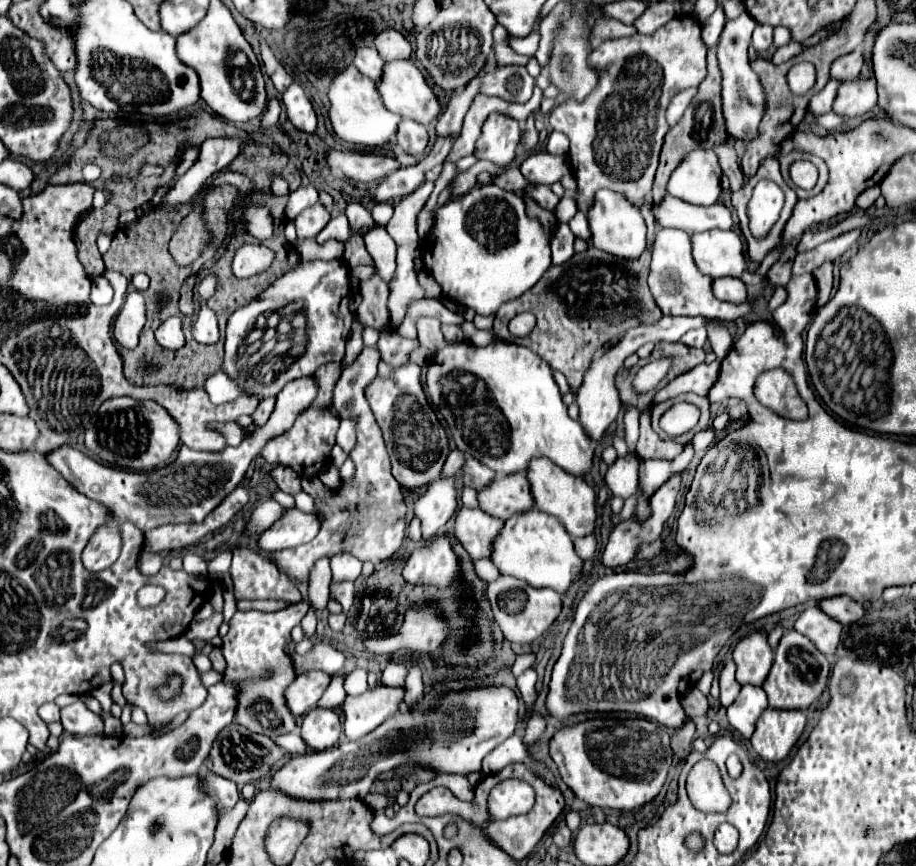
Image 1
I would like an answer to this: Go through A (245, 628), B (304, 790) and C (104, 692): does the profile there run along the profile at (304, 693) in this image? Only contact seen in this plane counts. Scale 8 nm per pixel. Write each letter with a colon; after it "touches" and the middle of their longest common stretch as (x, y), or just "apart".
A: touches (285, 700)
B: apart
C: apart

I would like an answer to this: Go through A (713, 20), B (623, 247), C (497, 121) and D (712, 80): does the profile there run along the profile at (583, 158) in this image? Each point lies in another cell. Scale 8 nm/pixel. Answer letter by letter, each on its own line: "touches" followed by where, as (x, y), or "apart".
A: touches (702, 38)
B: touches (612, 190)
C: apart
D: touches (658, 160)

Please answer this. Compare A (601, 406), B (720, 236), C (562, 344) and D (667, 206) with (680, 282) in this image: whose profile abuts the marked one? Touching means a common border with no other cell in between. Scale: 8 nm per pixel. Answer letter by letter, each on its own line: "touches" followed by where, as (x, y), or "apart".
A: touches (698, 315)
B: touches (694, 261)
C: touches (649, 286)
D: touches (676, 228)

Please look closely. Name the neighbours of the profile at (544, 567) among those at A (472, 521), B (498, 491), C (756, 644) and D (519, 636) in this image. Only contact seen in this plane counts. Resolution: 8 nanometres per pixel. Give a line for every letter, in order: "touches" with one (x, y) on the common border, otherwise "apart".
A: touches (494, 540)
B: touches (519, 514)
C: apart
D: touches (533, 586)

